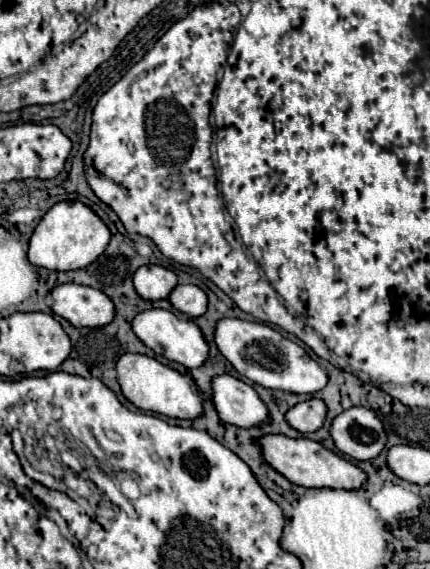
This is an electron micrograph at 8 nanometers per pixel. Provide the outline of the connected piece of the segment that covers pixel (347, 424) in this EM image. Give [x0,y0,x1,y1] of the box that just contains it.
[331,408,387,460]

